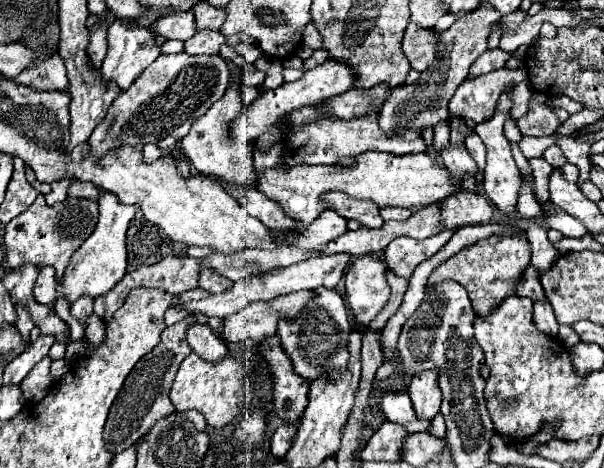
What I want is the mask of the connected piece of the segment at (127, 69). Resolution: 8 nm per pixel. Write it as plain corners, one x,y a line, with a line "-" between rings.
117,18
107,28
107,56
103,60
103,80
115,80
121,90
127,90
133,80
161,54
161,50
155,46
153,38
149,36
149,30
139,26
137,22
129,22
125,18

